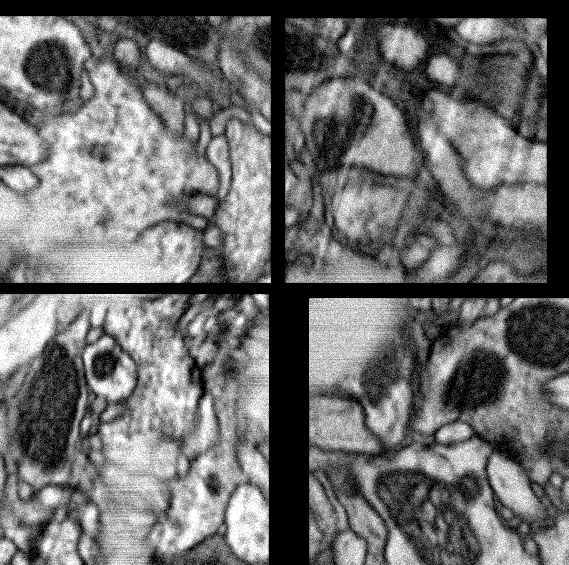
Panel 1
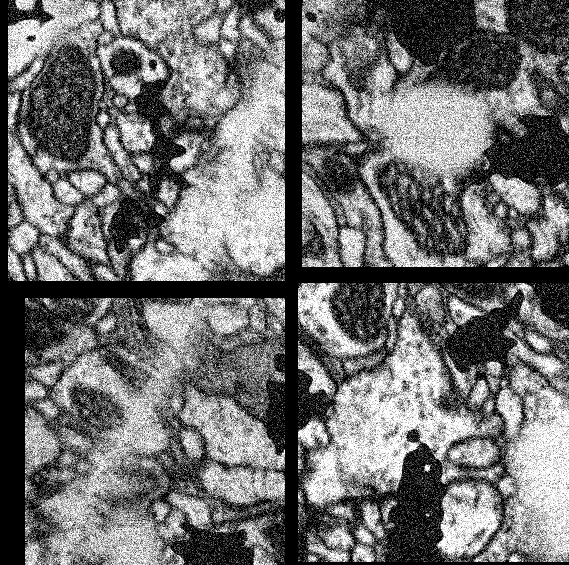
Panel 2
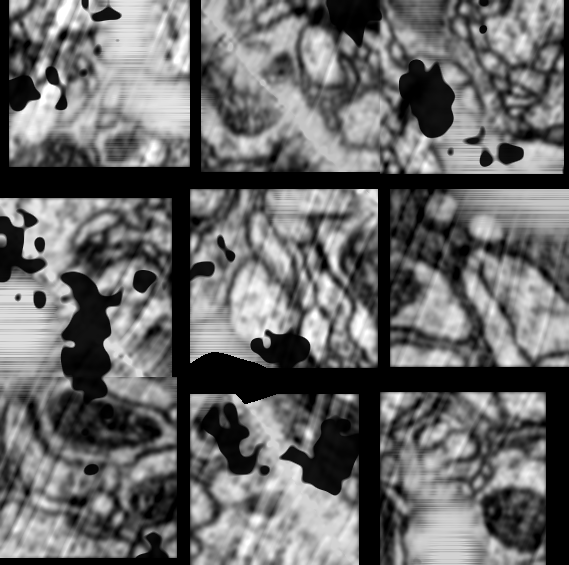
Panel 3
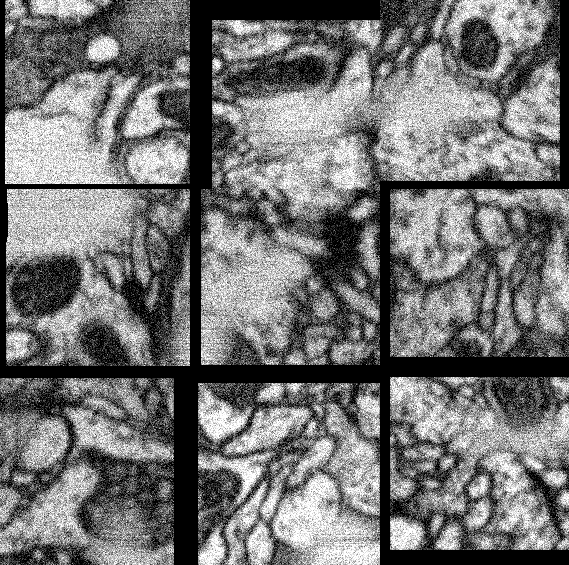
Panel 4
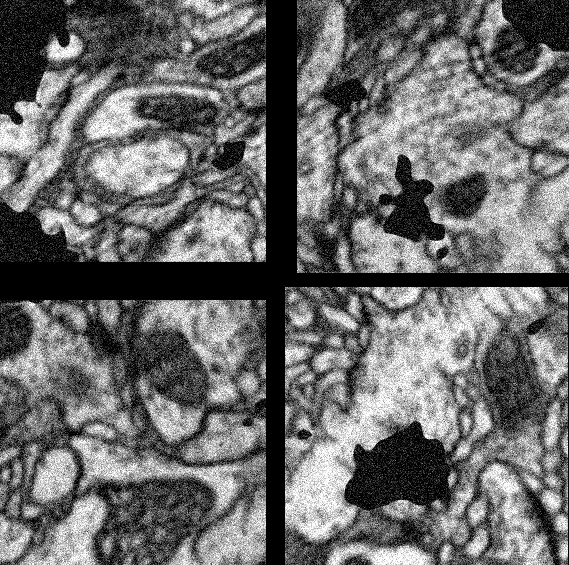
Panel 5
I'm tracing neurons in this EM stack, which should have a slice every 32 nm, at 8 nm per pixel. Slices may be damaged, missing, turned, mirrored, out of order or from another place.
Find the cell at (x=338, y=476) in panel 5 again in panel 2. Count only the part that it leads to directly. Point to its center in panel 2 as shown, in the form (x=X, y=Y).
(x=261, y=240)

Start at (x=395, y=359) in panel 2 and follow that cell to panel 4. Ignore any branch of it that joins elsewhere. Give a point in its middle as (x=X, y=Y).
(x=447, y=141)

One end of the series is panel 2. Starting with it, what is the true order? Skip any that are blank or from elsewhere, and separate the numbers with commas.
2, 1, 3, 4, 5

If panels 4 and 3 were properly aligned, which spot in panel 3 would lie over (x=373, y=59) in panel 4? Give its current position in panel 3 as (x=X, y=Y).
(x=6, y=398)

